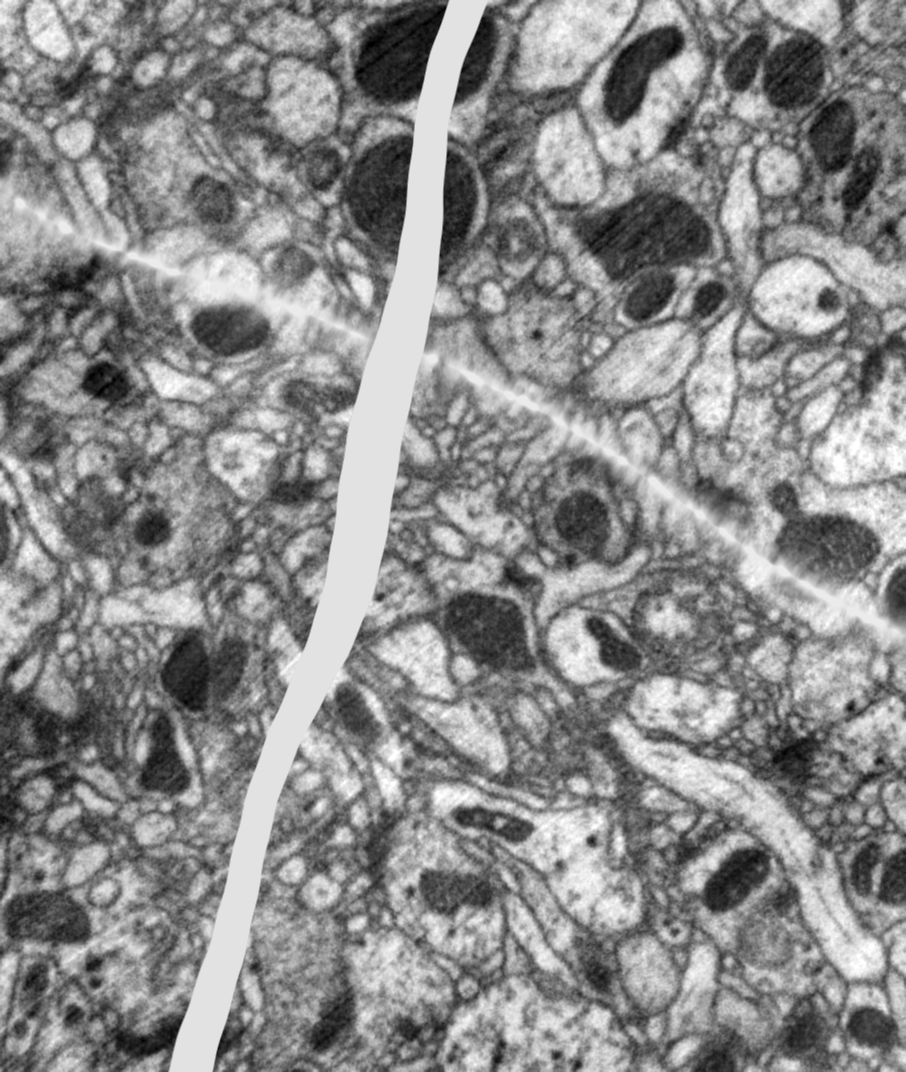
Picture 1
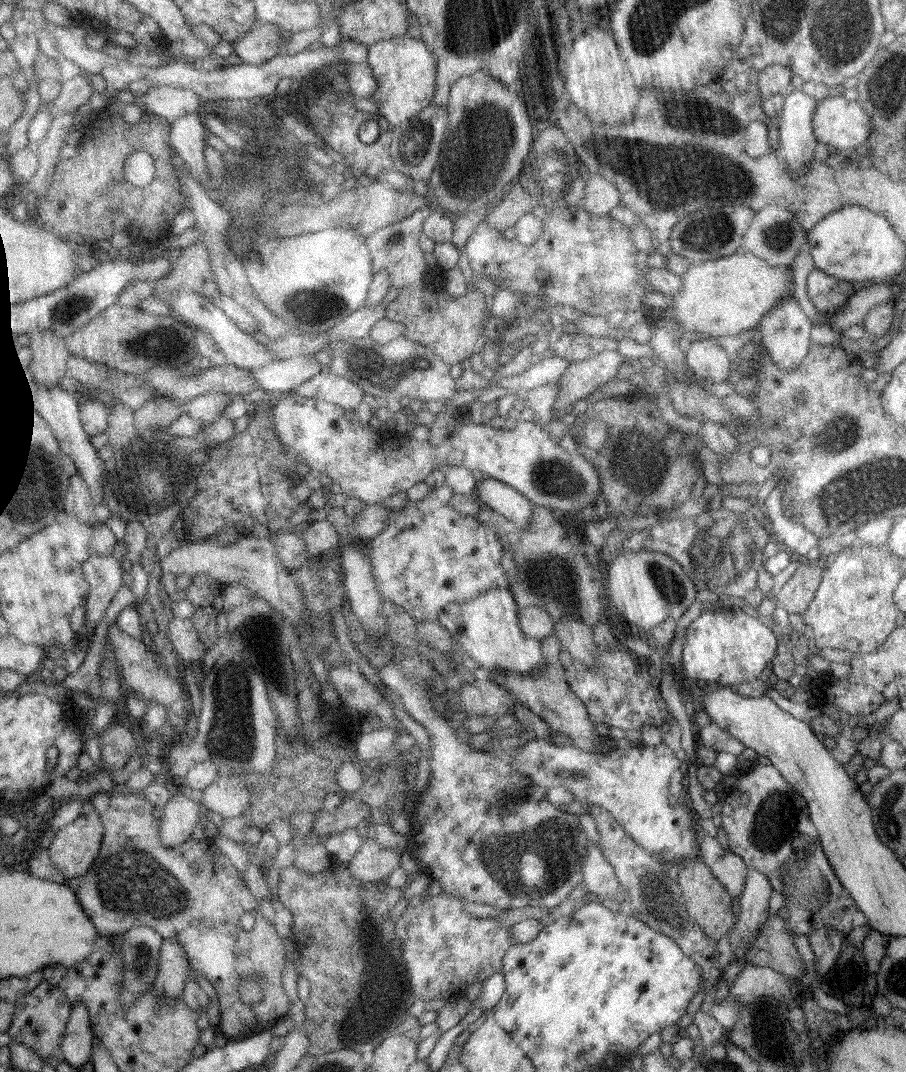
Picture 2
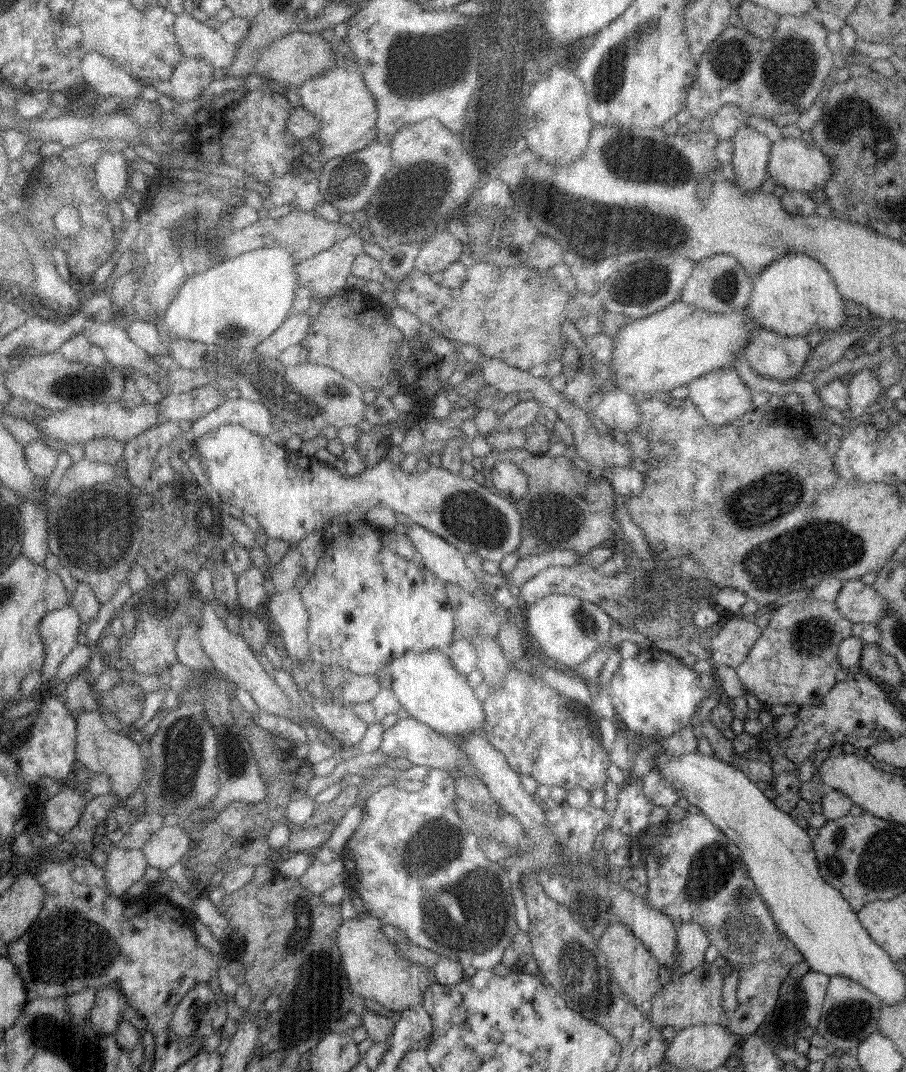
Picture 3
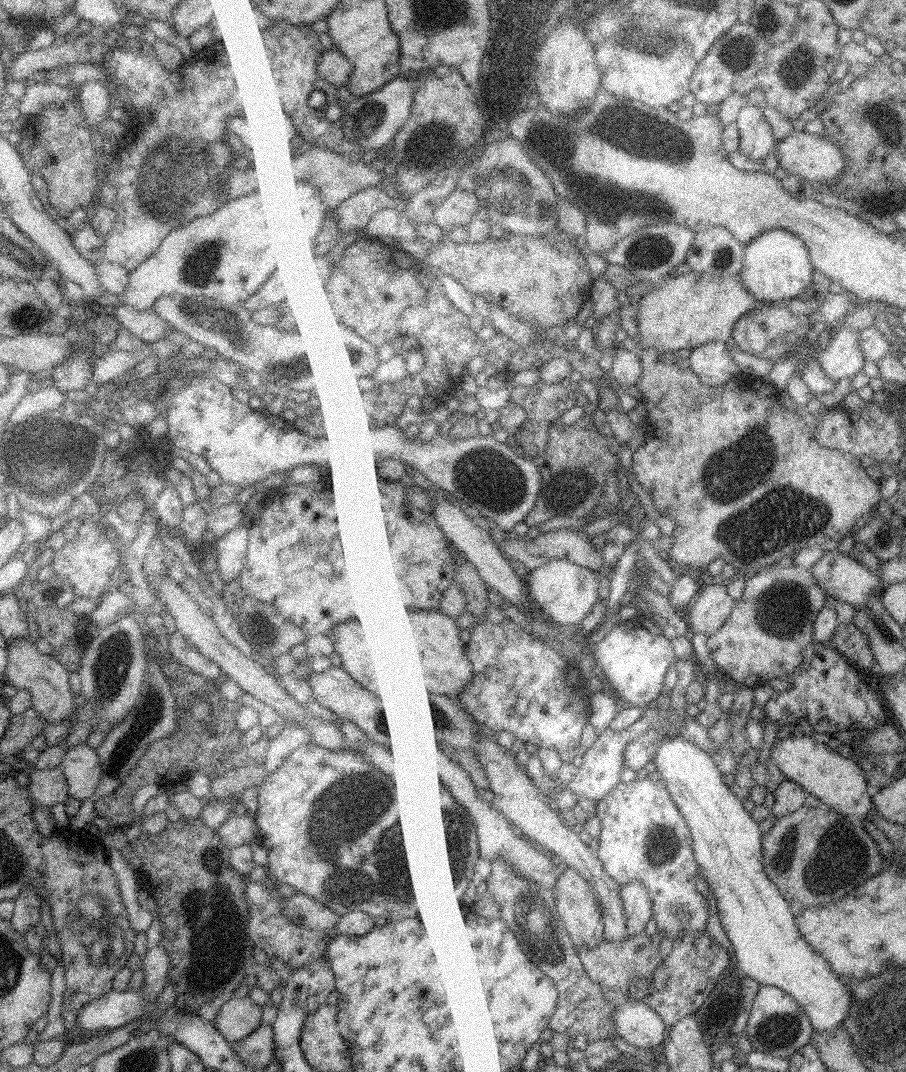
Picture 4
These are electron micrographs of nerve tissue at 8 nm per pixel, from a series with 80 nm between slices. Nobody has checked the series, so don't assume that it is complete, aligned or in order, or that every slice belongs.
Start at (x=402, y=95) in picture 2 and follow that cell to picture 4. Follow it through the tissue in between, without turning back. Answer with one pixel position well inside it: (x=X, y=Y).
(x=360, y=29)

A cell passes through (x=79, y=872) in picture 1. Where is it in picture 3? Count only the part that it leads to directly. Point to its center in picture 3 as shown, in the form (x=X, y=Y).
(x=124, y=868)

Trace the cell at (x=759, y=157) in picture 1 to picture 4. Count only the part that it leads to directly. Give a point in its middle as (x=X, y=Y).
(x=810, y=157)

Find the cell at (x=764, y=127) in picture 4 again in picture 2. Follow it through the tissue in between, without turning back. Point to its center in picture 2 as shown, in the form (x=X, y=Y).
(x=797, y=141)

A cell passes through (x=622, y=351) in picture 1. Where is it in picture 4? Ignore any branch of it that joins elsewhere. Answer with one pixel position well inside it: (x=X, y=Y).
(x=679, y=315)

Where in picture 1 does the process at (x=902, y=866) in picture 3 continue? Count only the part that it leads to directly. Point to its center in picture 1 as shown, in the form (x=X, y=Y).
(x=891, y=879)

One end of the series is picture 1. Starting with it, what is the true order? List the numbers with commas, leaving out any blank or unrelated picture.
1, 2, 3, 4

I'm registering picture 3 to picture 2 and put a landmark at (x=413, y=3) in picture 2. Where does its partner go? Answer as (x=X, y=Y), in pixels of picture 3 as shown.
(x=349, y=48)

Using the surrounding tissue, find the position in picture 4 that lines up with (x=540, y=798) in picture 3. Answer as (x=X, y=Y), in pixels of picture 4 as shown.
(x=509, y=749)

